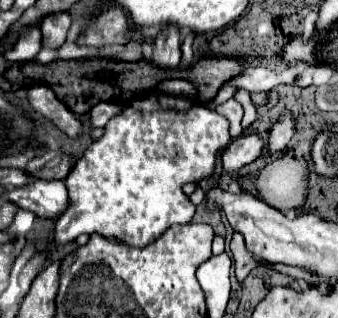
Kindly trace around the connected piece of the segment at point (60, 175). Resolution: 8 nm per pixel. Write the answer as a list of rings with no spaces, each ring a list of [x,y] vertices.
[[[45,152],[39,158],[33,158],[25,172],[33,178],[45,178],[45,180],[65,180],[67,174],[71,172],[73,164],[71,164],[71,156],[63,154],[63,152]]]

